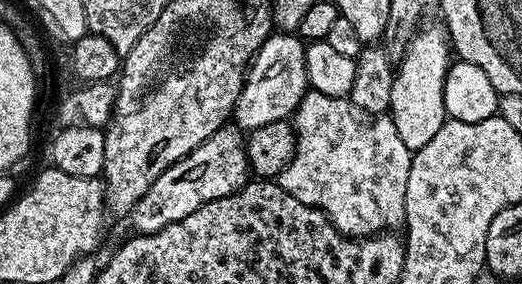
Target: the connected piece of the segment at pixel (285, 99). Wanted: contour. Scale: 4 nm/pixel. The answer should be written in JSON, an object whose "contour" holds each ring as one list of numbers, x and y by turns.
{"contour":[[272,33,250,60,240,97,232,112,233,122,239,128,253,129,272,121,289,120,307,90,306,48,303,40,294,33]]}

